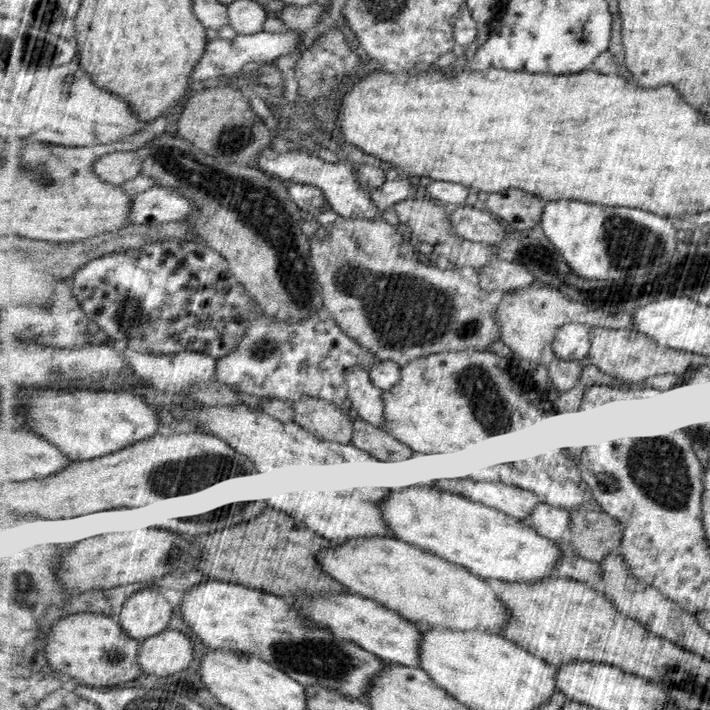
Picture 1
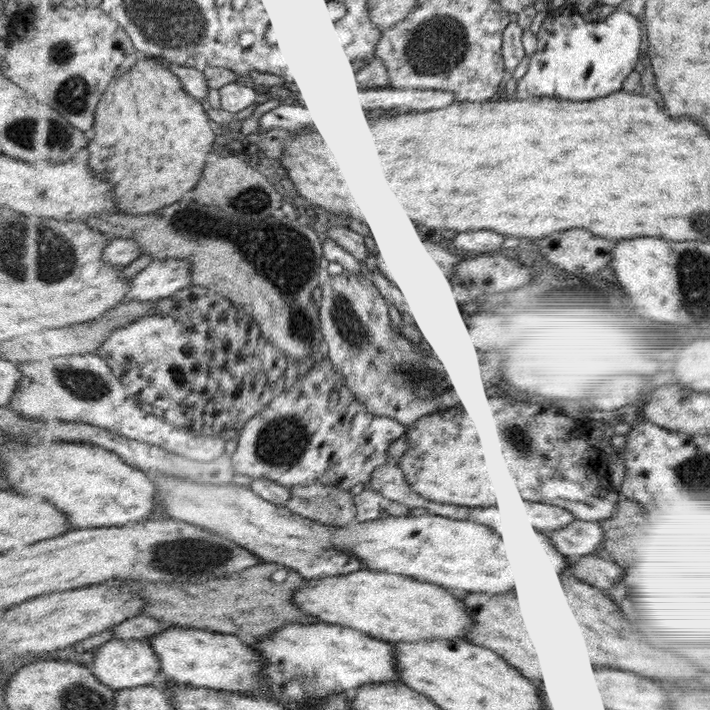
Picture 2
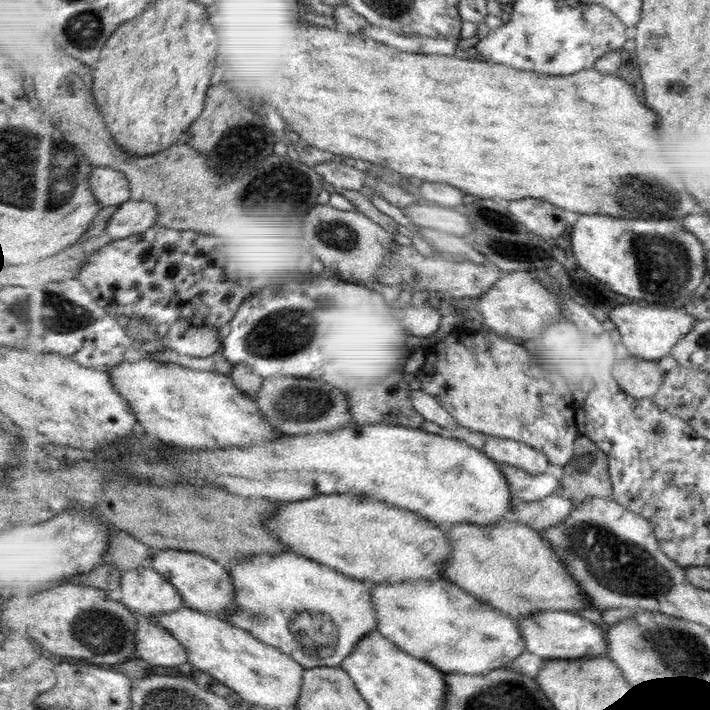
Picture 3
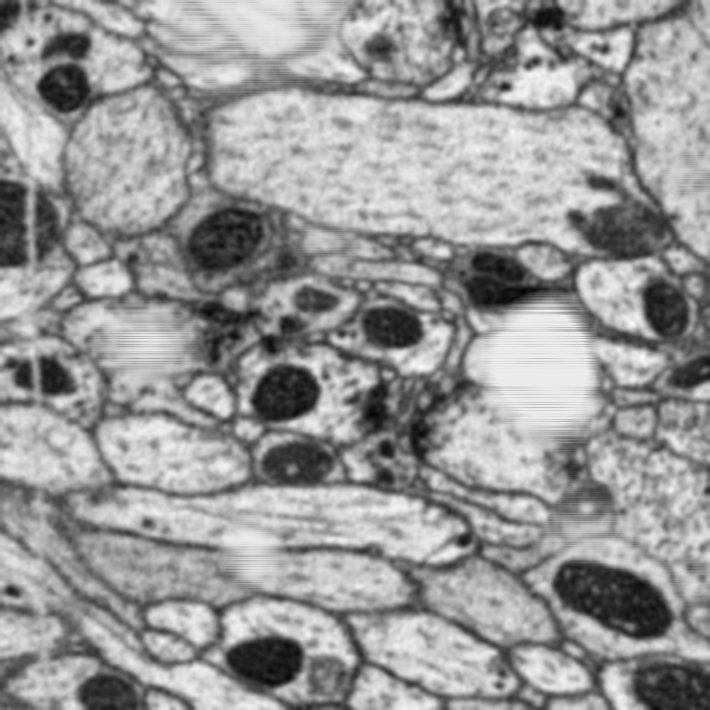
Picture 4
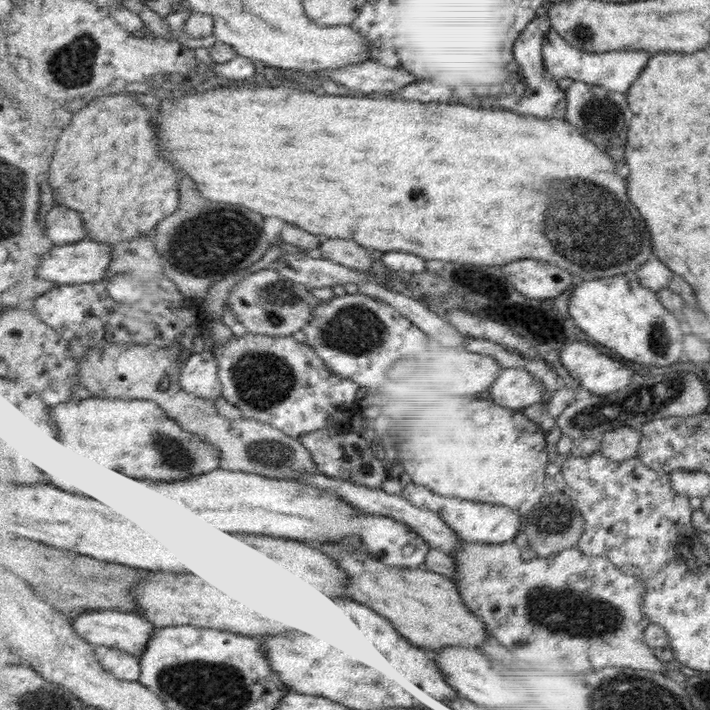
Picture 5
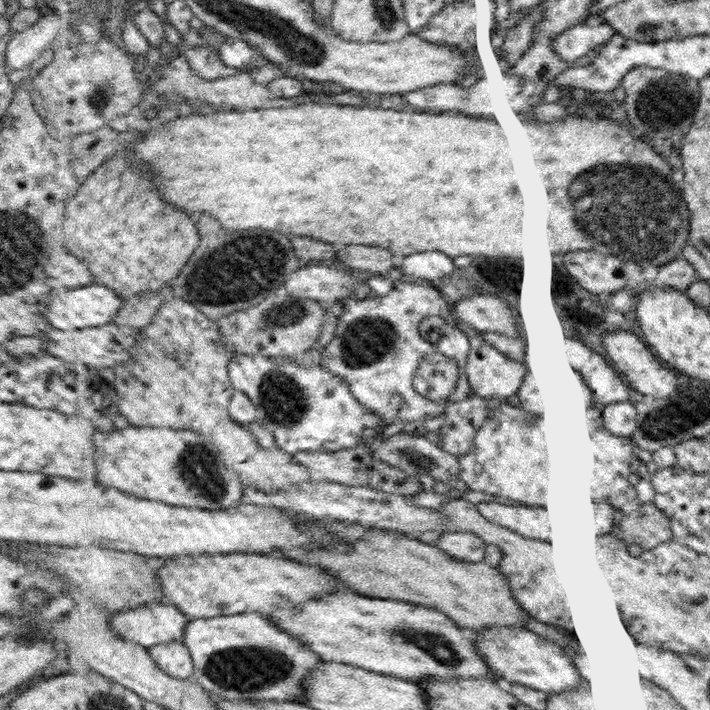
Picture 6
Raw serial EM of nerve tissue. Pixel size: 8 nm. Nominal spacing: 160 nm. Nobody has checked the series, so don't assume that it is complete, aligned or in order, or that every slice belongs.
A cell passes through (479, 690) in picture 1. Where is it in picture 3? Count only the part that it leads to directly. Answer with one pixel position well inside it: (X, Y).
(430, 621)

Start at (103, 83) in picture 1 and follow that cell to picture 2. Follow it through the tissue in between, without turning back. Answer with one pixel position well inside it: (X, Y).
(153, 133)

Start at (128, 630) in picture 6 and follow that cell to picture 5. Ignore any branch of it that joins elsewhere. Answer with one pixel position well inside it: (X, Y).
(131, 633)

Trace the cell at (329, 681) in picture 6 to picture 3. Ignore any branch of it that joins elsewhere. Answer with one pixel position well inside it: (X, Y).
(396, 686)

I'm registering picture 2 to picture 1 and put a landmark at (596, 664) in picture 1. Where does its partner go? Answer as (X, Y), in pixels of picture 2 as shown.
(652, 683)

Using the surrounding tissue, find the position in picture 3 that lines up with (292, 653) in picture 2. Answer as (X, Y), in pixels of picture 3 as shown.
(306, 599)

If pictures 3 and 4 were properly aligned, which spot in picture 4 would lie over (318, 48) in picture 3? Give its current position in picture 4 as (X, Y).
(316, 120)

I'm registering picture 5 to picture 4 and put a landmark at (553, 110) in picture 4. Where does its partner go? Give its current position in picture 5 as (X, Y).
(552, 121)

